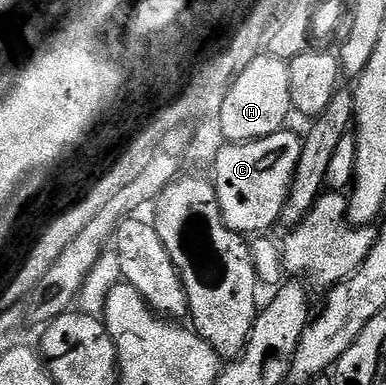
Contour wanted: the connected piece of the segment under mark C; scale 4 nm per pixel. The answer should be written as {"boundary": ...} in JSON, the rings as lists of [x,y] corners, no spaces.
{"boundary":[[[283,129],[247,143],[226,143],[216,153],[212,162],[212,182],[223,221],[231,230],[254,237],[269,232],[266,230],[279,222],[289,199],[302,147],[299,133],[290,130]]]}

